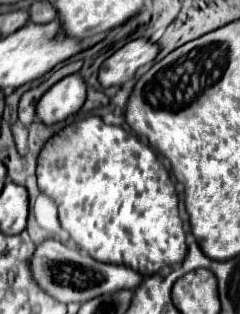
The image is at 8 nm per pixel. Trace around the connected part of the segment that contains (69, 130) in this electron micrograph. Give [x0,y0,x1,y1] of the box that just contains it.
[37,116,187,276]

